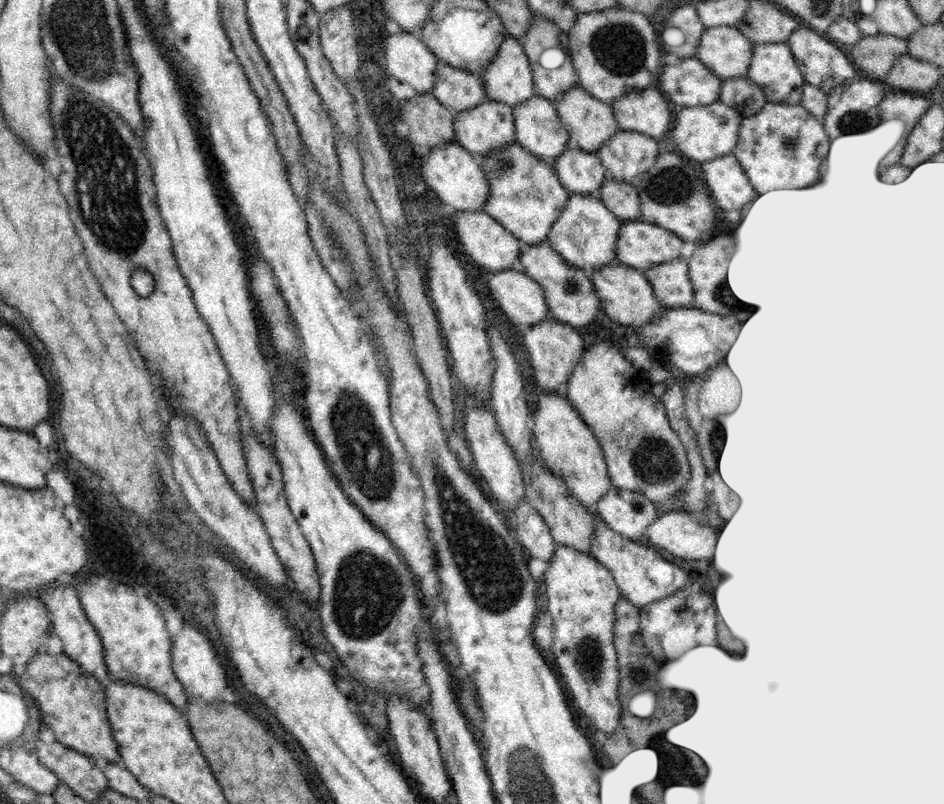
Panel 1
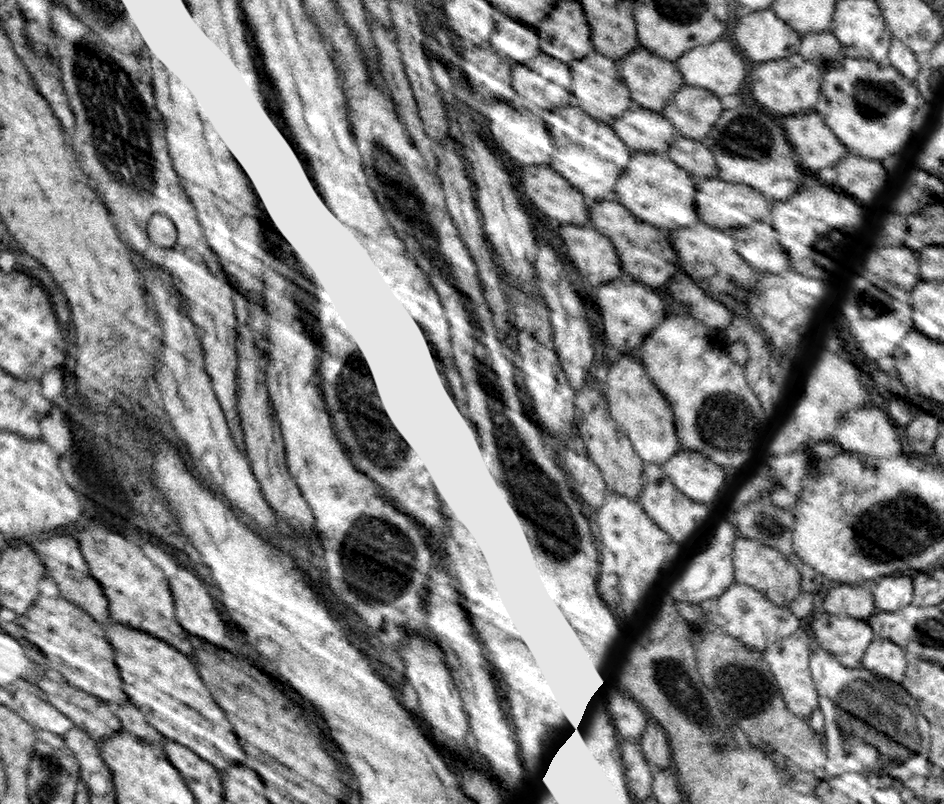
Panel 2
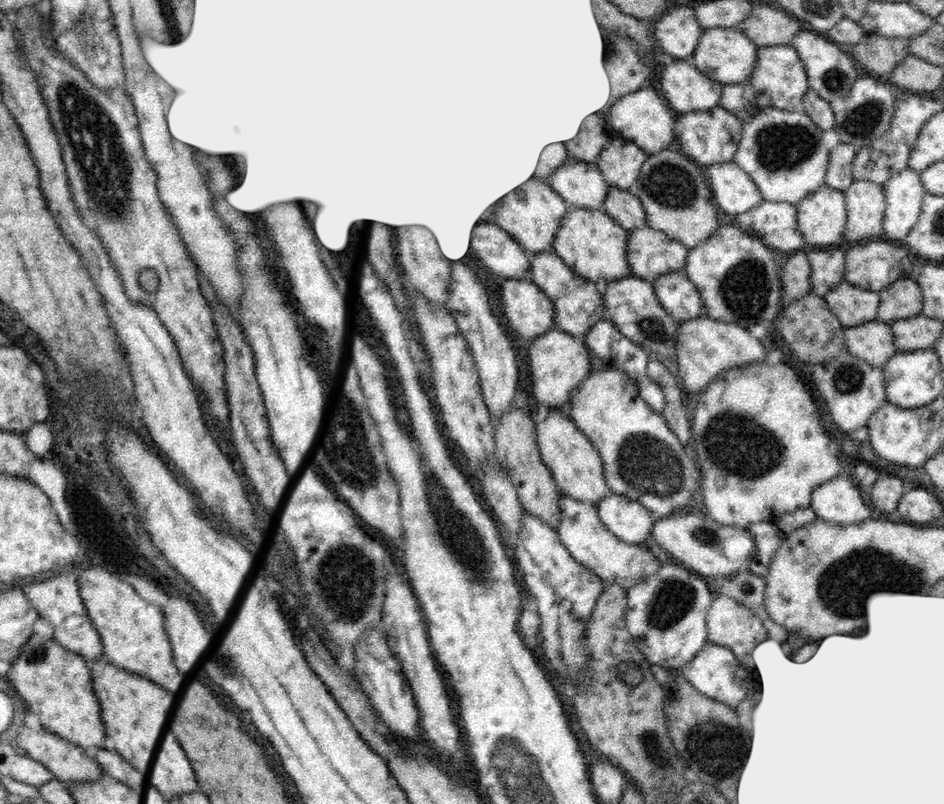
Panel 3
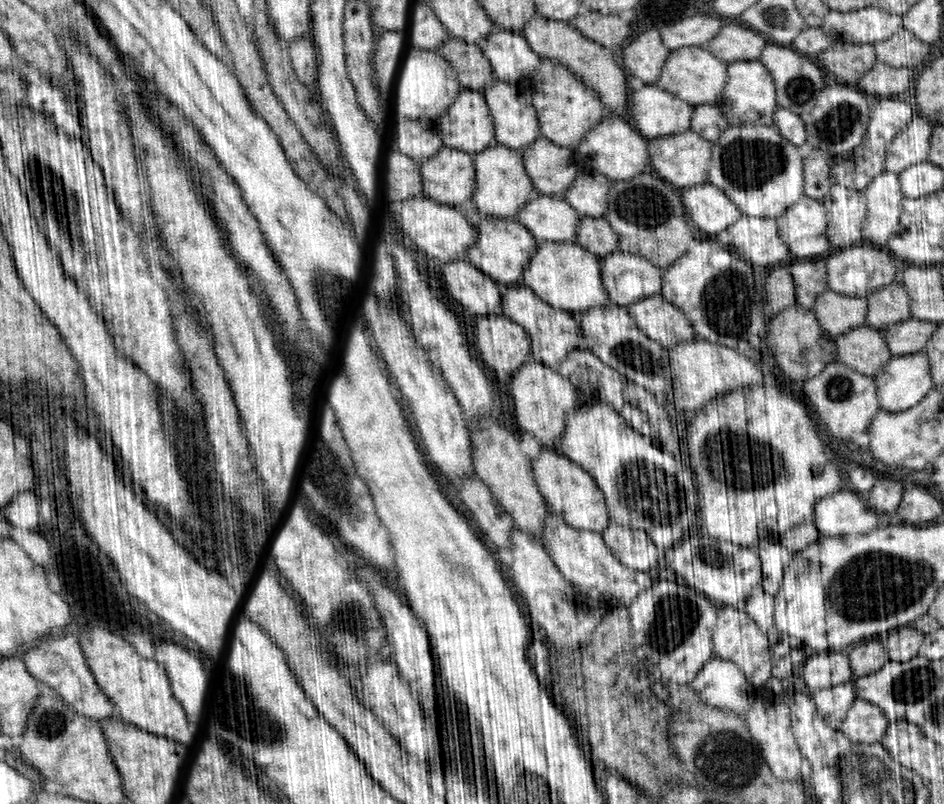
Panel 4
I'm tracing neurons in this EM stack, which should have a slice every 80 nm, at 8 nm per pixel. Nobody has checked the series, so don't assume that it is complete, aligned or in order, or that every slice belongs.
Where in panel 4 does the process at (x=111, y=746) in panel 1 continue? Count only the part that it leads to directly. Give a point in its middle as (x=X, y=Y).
(x=69, y=749)

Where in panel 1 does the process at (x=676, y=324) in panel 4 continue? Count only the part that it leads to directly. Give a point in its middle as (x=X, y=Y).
(x=669, y=281)

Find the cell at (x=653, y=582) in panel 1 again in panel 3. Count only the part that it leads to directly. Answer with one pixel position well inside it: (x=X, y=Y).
(x=595, y=549)

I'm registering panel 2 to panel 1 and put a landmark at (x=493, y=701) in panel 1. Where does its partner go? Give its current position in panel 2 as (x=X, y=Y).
(x=526, y=681)

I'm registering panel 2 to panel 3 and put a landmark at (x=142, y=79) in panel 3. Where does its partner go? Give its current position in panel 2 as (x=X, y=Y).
(x=193, y=5)

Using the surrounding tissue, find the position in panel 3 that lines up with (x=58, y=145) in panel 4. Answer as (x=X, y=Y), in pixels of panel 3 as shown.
(x=91, y=77)

